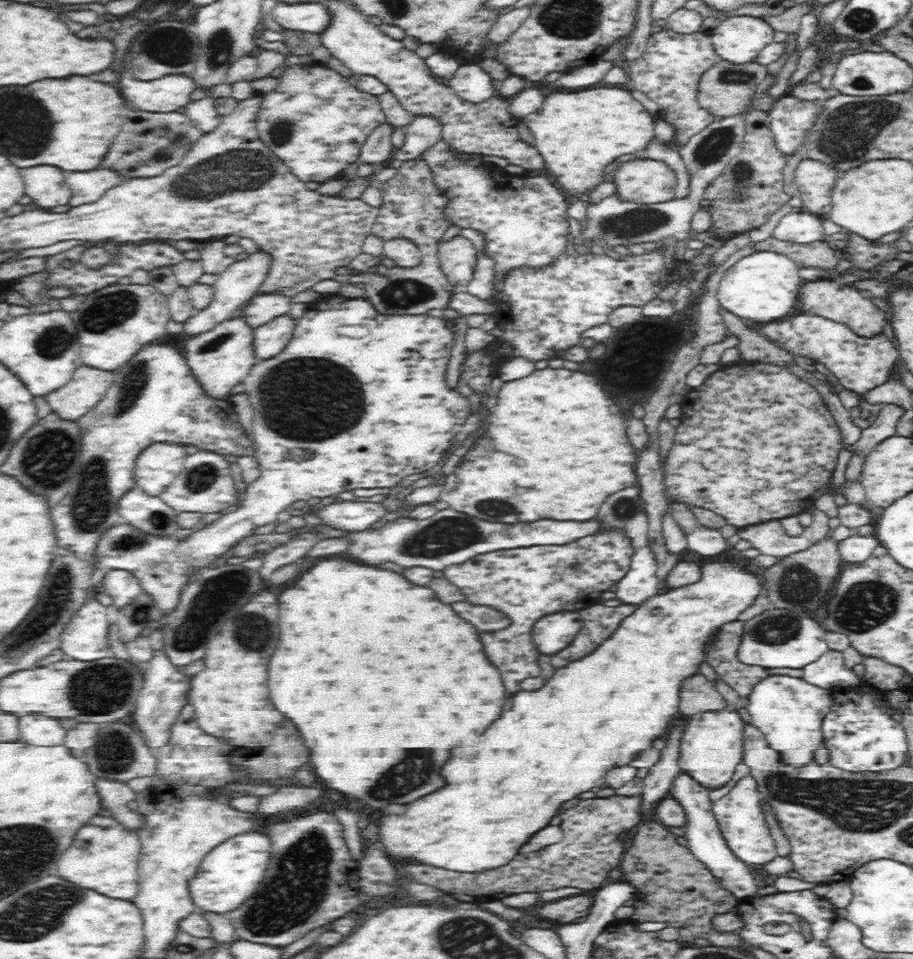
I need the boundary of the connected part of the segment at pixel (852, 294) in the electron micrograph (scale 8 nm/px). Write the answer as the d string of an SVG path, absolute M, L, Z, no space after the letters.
M825 279L803 282L798 304L802 307L804 313L846 324L854 334L864 338L880 335L885 326L885 321L888 319L885 312L876 307L874 302L870 301L868 294L850 287L849 284L844 284L840 280Z

